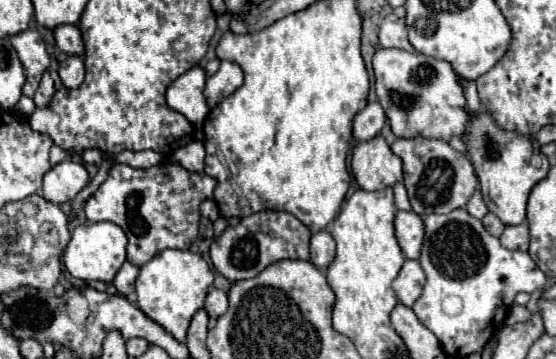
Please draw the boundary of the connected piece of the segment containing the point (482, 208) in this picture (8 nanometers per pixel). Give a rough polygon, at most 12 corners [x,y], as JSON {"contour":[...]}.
{"contour":[[481,191],[473,193],[467,211],[477,219],[483,219],[489,211]]}

